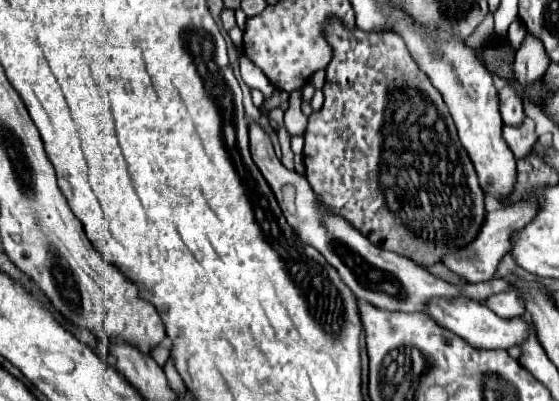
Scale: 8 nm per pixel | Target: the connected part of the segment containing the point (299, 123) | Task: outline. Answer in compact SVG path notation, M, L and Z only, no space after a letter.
M289 104L289 110L285 112L285 116L289 116L289 118L285 120L285 126L289 128L291 134L303 134L303 130L305 130L305 120L307 120L307 118L301 114L299 106L301 106L301 104Z

